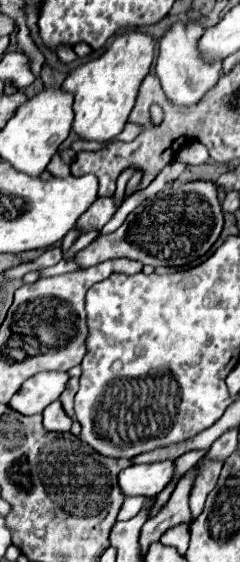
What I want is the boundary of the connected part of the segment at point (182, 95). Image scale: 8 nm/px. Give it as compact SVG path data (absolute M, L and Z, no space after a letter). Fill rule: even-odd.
M176 22L160 40L160 56L156 60L156 76L160 78L162 90L168 96L168 100L176 106L194 106L196 102L200 102L200 98L204 98L206 92L210 92L216 86L216 82L220 78L222 64L204 62L196 48L196 42L200 40L202 32L204 32L204 26L200 22L192 22L192 24Z

